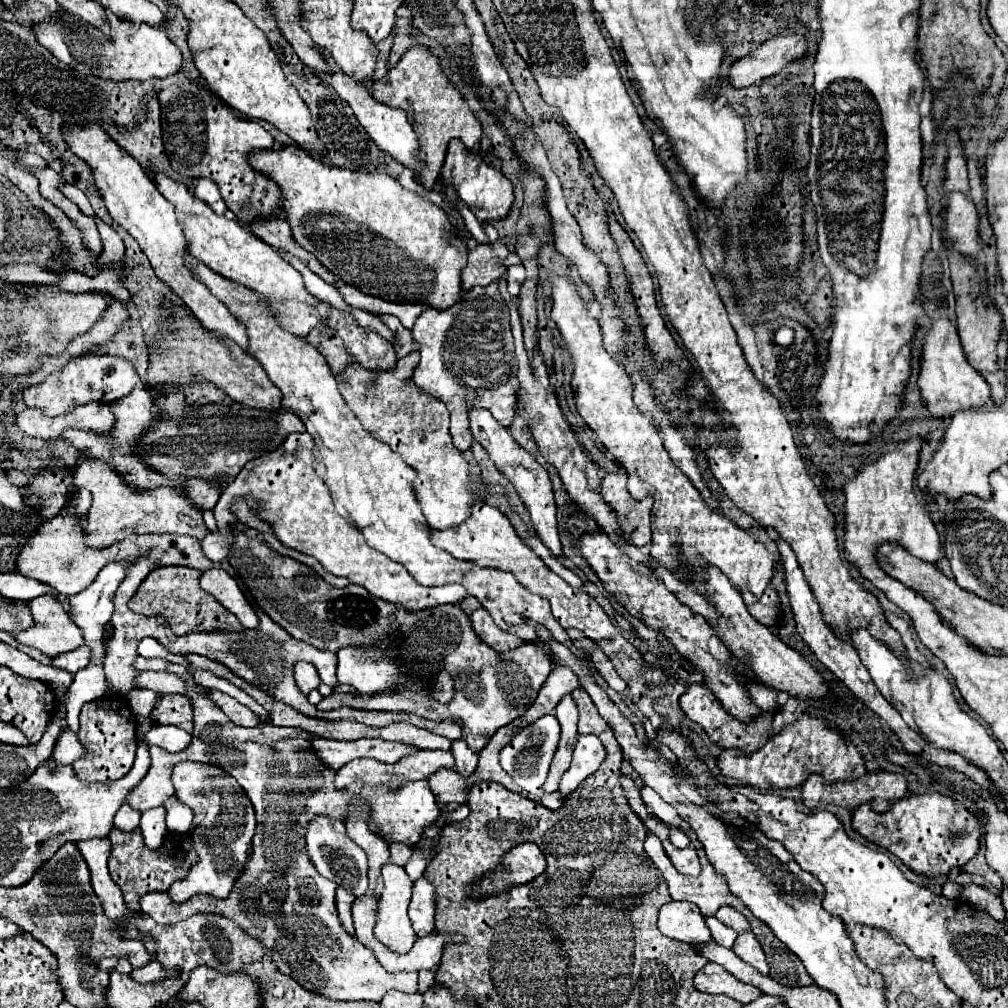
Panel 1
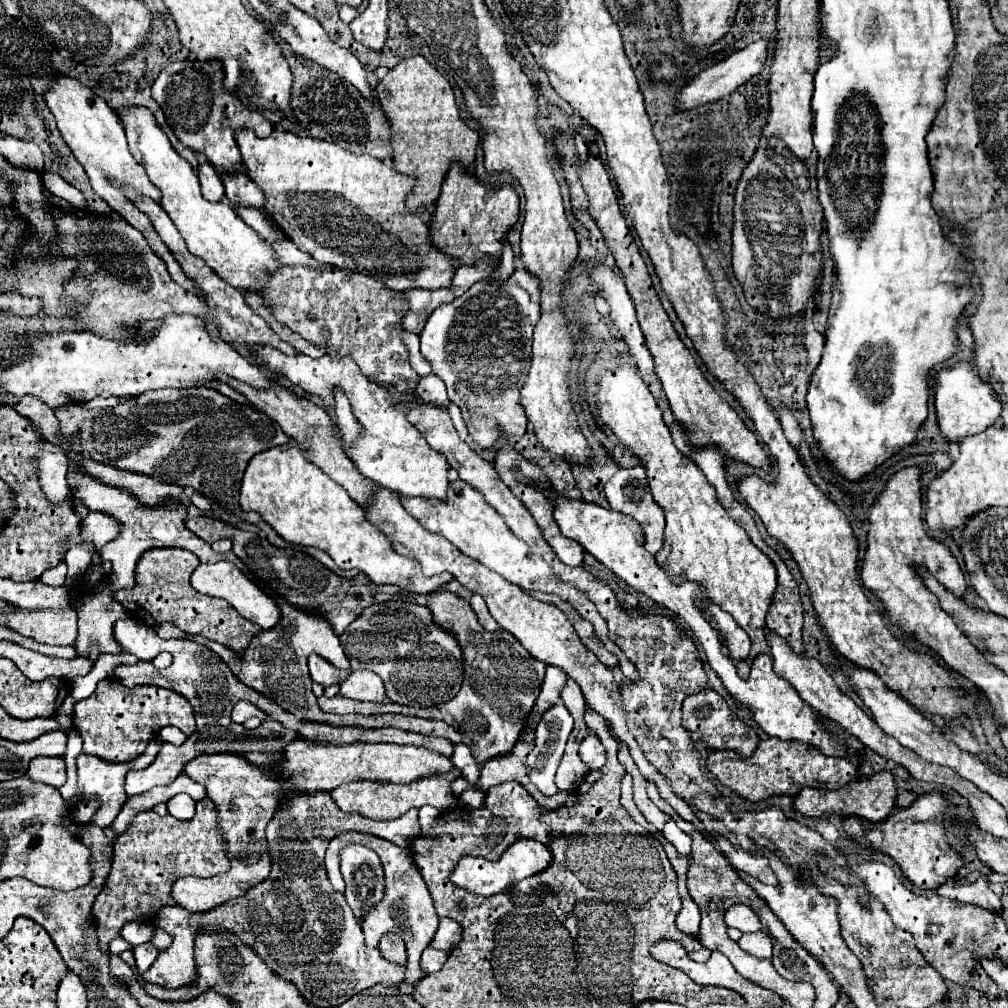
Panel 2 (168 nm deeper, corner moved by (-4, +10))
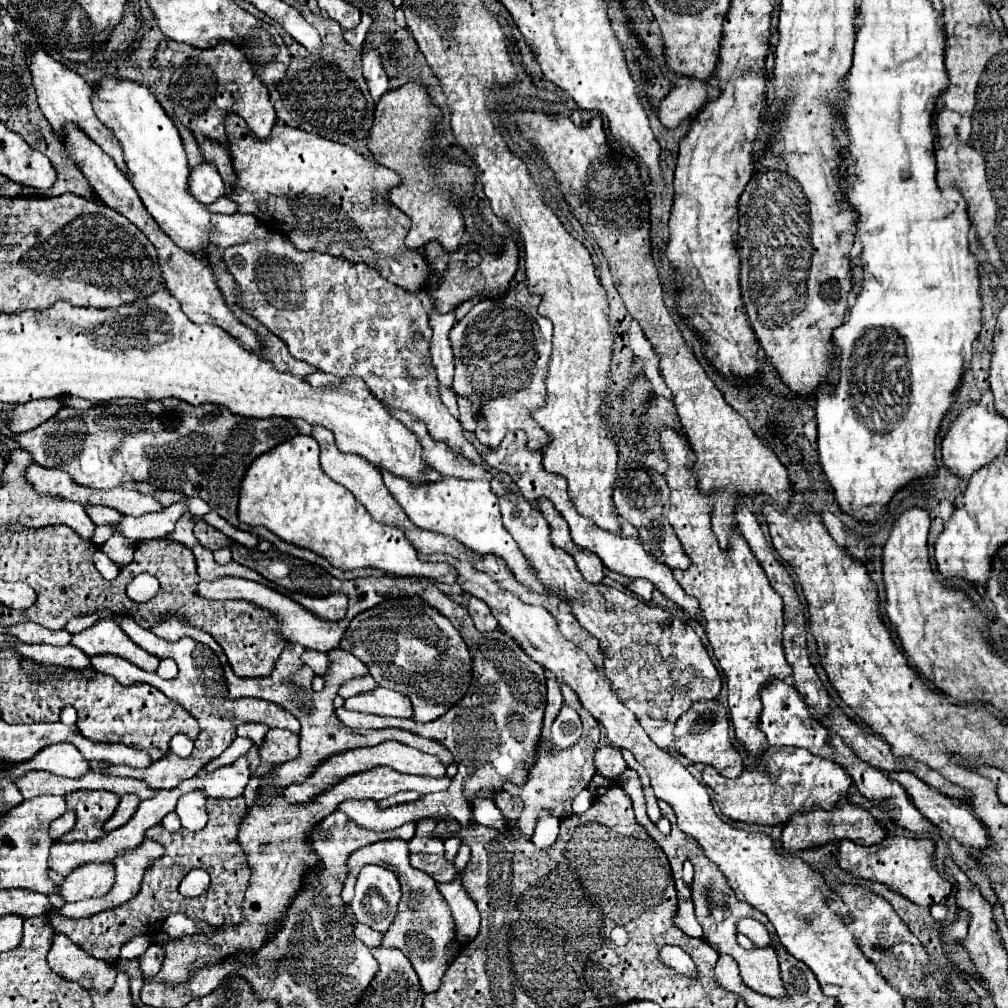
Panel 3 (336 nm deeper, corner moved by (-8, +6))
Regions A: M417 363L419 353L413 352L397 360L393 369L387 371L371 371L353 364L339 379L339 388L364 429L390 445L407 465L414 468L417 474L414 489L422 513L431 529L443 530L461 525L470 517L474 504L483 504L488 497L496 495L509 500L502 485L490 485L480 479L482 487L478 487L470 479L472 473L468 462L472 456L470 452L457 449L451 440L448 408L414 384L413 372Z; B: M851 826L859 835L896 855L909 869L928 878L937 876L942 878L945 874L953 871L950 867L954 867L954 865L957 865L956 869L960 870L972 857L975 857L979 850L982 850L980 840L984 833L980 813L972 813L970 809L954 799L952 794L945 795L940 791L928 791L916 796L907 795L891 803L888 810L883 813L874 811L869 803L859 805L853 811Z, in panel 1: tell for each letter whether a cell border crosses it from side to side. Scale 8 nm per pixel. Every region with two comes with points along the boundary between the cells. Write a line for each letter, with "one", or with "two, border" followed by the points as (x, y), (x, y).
A: one
B: one

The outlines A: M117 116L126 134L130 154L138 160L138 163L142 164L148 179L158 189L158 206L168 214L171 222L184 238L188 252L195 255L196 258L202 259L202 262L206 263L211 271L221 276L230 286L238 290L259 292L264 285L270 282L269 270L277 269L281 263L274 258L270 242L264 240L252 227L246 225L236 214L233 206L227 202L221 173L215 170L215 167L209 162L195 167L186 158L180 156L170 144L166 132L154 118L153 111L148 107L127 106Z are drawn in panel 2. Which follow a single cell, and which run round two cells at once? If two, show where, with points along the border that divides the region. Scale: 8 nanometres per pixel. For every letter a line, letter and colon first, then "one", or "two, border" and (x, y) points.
A: two, border (196, 167), (201, 194), (211, 201), (225, 199)

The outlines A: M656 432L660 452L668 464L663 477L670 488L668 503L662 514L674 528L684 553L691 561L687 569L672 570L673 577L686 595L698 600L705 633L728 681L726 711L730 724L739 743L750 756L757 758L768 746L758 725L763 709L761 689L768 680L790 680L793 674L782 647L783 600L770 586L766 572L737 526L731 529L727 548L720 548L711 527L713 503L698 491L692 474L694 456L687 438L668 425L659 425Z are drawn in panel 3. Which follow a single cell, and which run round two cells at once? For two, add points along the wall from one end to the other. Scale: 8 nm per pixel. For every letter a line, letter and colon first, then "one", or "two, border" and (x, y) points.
A: one

